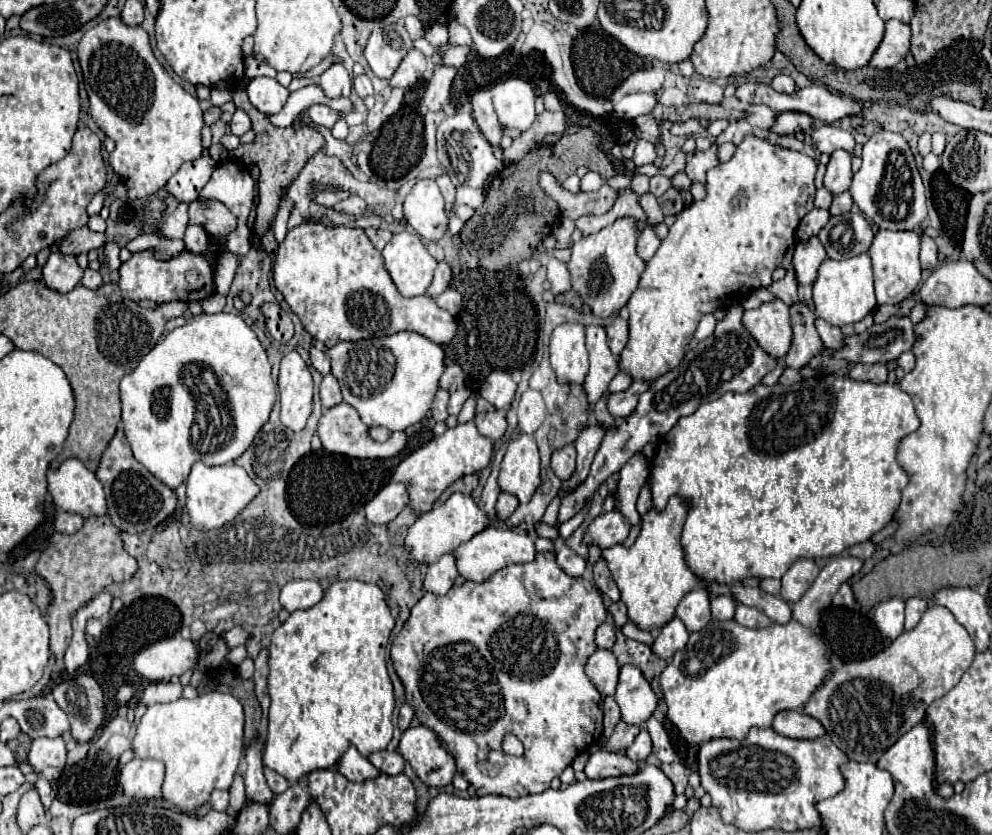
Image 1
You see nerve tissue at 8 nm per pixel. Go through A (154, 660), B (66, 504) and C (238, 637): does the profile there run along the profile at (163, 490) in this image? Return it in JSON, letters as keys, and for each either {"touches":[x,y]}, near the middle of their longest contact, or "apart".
{"A":"apart","B":{"touches":[103,490]},"C":"apart"}

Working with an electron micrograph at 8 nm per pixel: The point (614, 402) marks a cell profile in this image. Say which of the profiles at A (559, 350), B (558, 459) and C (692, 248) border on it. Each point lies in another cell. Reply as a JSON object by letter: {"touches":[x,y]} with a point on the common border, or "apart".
{"A":"apart","B":"apart","C":{"touches":[643,379]}}

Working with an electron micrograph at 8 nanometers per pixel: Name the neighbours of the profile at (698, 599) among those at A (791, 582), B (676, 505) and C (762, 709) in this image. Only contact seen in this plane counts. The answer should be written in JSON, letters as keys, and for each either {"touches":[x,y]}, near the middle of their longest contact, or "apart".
{"A":"apart","B":{"touches":[683,597]},"C":{"touches":[700,628]}}

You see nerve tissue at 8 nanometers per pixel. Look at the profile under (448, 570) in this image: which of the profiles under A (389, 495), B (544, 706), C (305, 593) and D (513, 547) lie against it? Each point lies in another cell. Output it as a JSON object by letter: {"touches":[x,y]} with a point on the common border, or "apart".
{"A":"apart","B":{"touches":[440,594]},"C":"apart","D":{"touches":[455,563]}}

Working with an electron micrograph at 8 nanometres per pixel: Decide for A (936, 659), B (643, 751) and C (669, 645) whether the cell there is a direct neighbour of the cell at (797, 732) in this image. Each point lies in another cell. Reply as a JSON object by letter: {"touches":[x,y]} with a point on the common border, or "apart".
{"A":{"touches":[815,718]},"B":"apart","C":"apart"}

